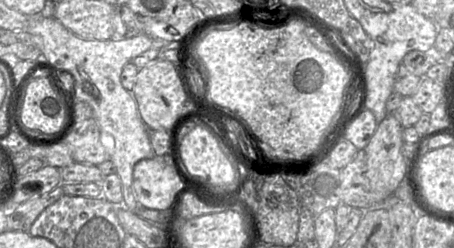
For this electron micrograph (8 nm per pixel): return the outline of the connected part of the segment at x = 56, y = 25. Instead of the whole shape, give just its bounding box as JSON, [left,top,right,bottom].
[25,16,158,211]

